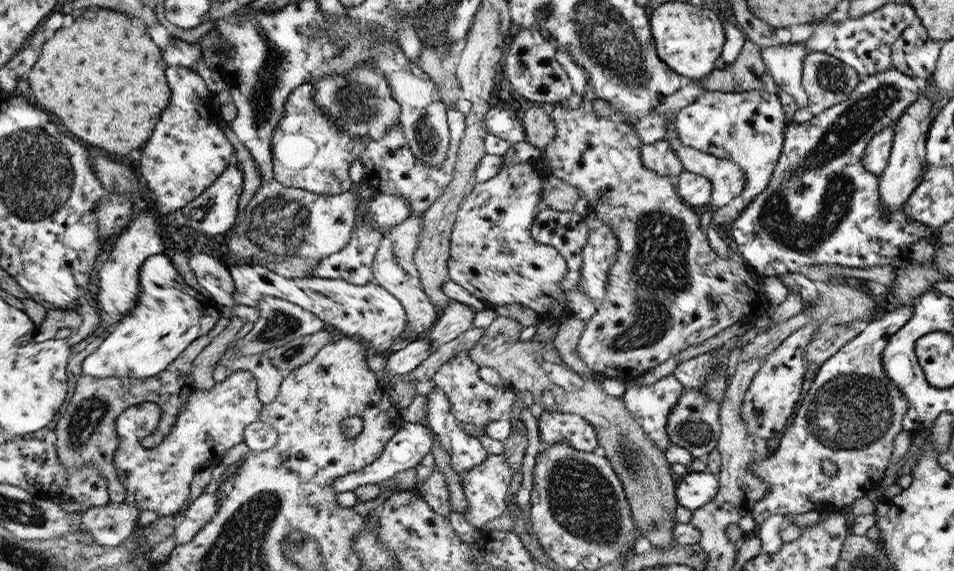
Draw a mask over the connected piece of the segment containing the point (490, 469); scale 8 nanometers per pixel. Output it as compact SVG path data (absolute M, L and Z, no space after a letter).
M489 455L482 464L466 470L462 474L462 488L468 501L468 510L463 518L472 524L476 529L486 526L488 522L500 517L506 512L505 497L506 490L512 482L512 468L504 455Z

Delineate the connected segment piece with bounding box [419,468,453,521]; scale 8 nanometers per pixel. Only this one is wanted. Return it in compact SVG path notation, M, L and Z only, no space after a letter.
M434 468L432 475L420 483L419 490L422 491L421 495L429 504L430 509L449 521L450 516L453 514L450 505L450 490L448 490L446 478L437 468Z

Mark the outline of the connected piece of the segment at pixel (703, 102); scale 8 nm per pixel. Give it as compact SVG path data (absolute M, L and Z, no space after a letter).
M748 90L746 92L704 92L702 96L693 100L693 103L680 109L674 126L678 140L690 148L700 152L707 152L726 160L736 162L742 172L746 172L746 185L740 193L744 202L744 208L752 204L752 200L768 186L768 180L778 164L778 159L784 144L784 133L786 133L788 122L783 112L782 104L778 94L764 92L764 90Z

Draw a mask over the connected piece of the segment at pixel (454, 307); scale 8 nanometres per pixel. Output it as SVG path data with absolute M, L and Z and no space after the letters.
M450 302L442 316L439 316L440 319L431 326L432 329L426 334L425 338L428 340L428 346L438 348L470 330L473 327L472 322L475 313L463 303Z

